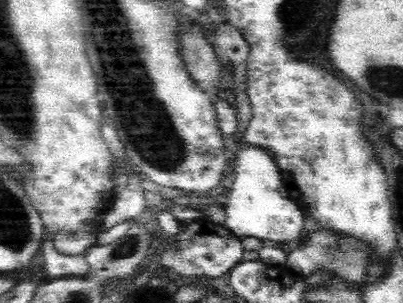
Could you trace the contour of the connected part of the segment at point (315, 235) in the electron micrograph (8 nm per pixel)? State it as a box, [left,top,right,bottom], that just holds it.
[285,230,368,283]

